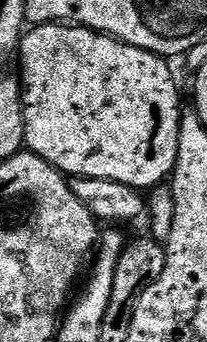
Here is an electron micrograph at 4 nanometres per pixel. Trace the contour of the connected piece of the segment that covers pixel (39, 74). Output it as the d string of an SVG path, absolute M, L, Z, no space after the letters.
M40 23L31 26L20 40L20 56L22 55L22 116L26 130L25 146L34 155L51 163L57 171L67 177L81 177L84 179L107 179L120 181L120 185L128 185L139 189L153 189L165 184L174 174L176 165L176 149L180 137L180 121L184 114L182 103L178 100L178 83L170 72L170 67L161 55L153 55L139 47L122 43L113 39L111 35L104 35L101 31L89 31L87 27L80 27L68 23Z

